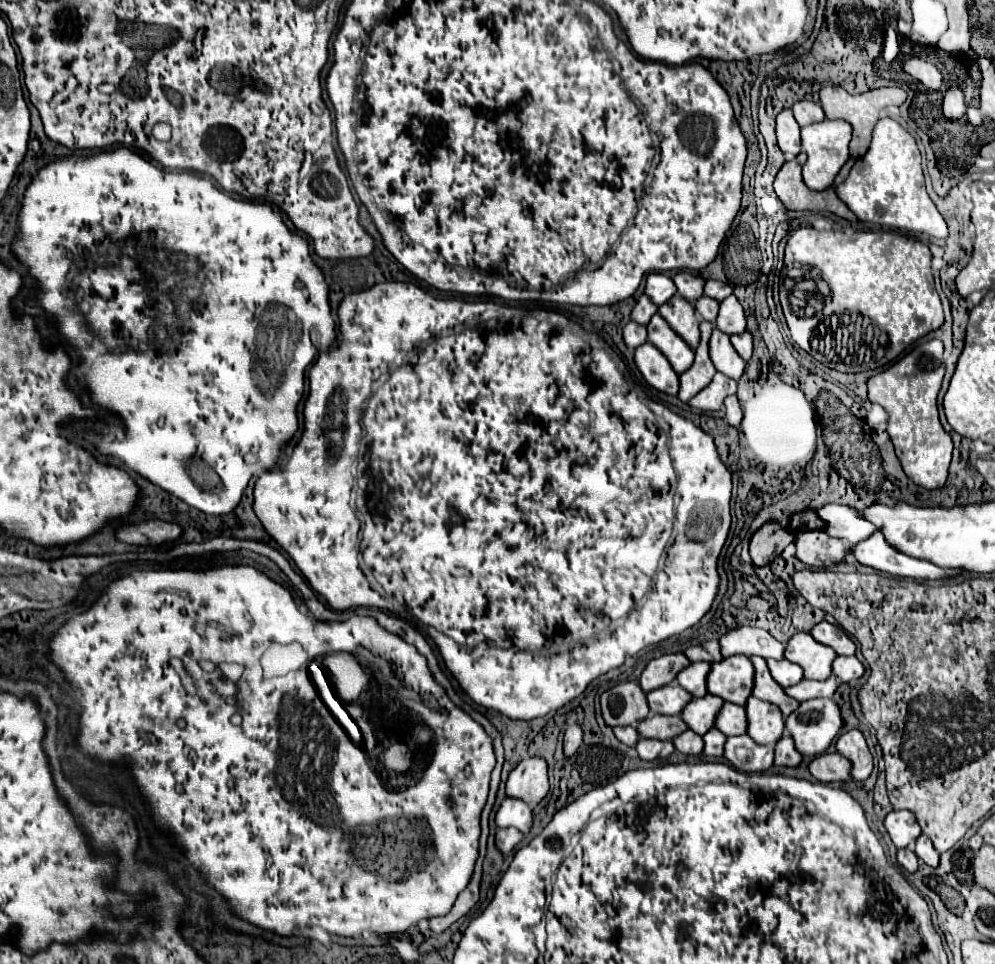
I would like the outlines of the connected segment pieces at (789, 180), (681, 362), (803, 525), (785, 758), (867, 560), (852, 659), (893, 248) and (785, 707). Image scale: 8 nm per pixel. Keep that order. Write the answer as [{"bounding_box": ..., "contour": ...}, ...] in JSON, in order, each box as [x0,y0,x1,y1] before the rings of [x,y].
[{"bounding_box":[774,153,858,222],"contour":[[[804,153],[798,154],[794,160],[786,162],[776,180],[774,190],[780,198],[780,202],[788,210],[812,210],[812,212],[832,212],[848,222],[858,222],[858,218],[850,212],[850,208],[836,196],[836,188],[830,186],[828,190],[816,192],[810,190],[802,180],[802,168],[807,160]]]},{"bounding_box":[648,314,694,374],"contour":[[[654,314],[648,322],[648,342],[668,358],[676,374],[682,374],[694,362],[694,350],[684,344],[684,340],[666,324],[660,314]]]},{"bounding_box":[788,510,822,532],"contour":[[[814,510],[792,514],[788,526],[790,526],[792,532],[798,532],[798,530],[822,530],[822,522],[818,522],[818,516],[814,514]]]},{"bounding_box":[774,734,802,766],"contour":[[[782,734],[774,748],[774,764],[776,766],[798,766],[802,760],[802,754],[794,750],[794,744],[790,742],[788,734]]]},{"bounding_box":[850,532,960,580],"contour":[[[878,532],[854,544],[850,548],[850,554],[862,566],[870,566],[874,570],[882,570],[882,572],[888,572],[892,576],[902,576],[902,578],[908,576],[908,578],[918,578],[918,580],[938,580],[944,576],[960,574],[960,570],[942,570],[934,566],[932,562],[918,562],[916,558],[910,558],[894,550]]]},{"bounding_box":[832,656,864,682],"contour":[[[836,656],[832,662],[832,674],[842,682],[850,682],[864,674],[864,666],[856,656]]]},{"bounding_box":[780,230,944,372],"contour":[[[796,230],[788,238],[784,268],[780,272],[780,304],[785,319],[788,320],[792,340],[812,358],[838,372],[866,372],[890,366],[906,350],[906,346],[944,324],[942,302],[938,298],[930,272],[930,258],[932,254],[926,244],[898,232],[854,232],[852,236],[846,236],[844,232],[834,230]]]},{"bounding_box":[750,656,800,716],"contour":[[[750,656],[750,660],[752,660],[752,666],[754,666],[754,690],[752,690],[752,696],[778,706],[784,716],[792,714],[800,704],[794,702],[792,698],[786,698],[784,690],[770,678],[770,672],[766,670],[766,660],[760,658],[760,656]]]}]

